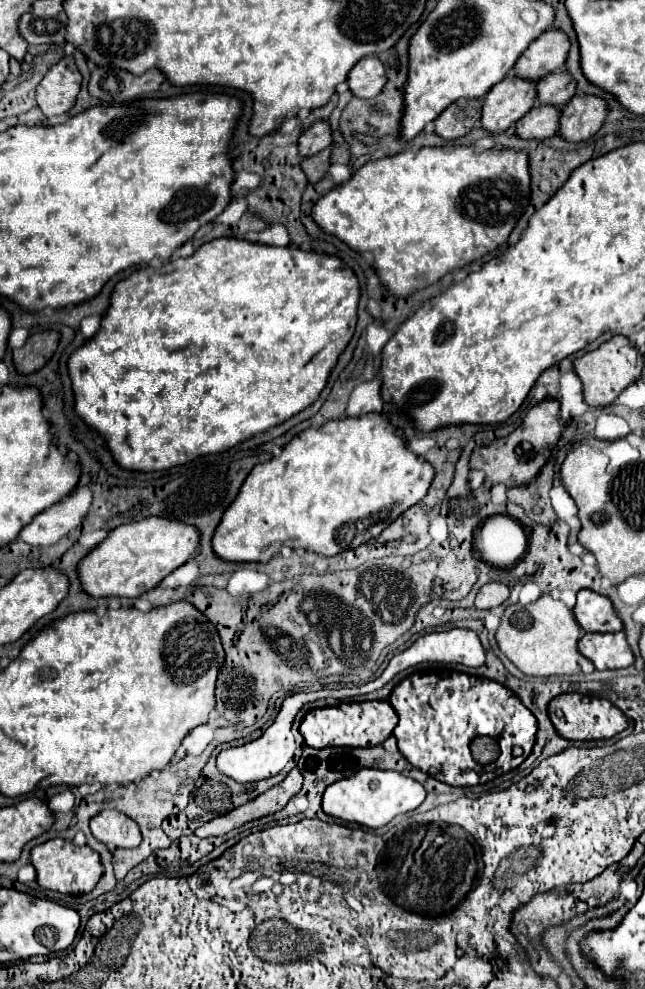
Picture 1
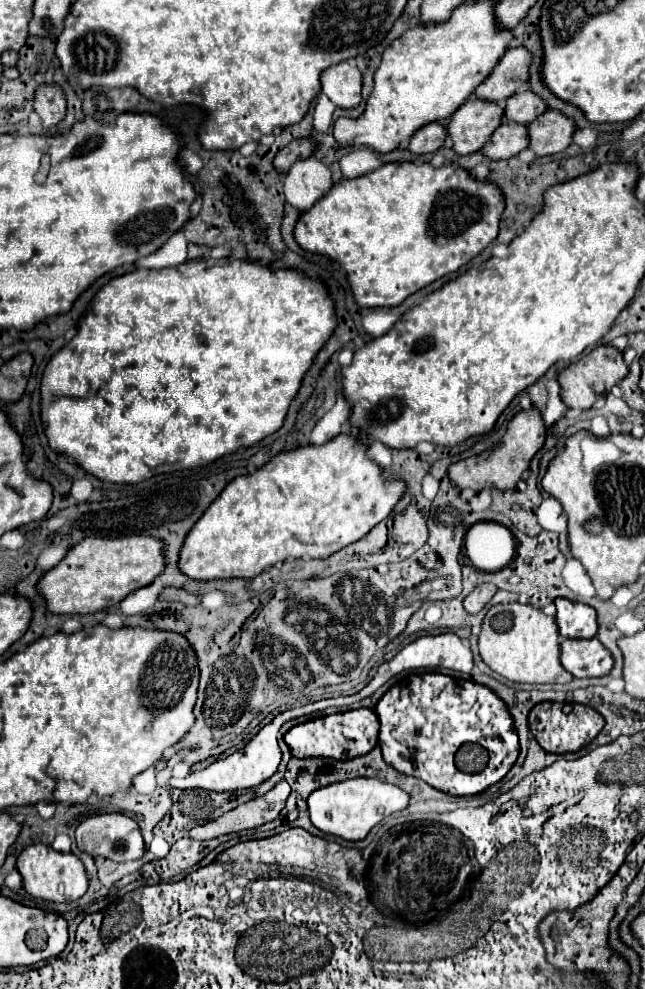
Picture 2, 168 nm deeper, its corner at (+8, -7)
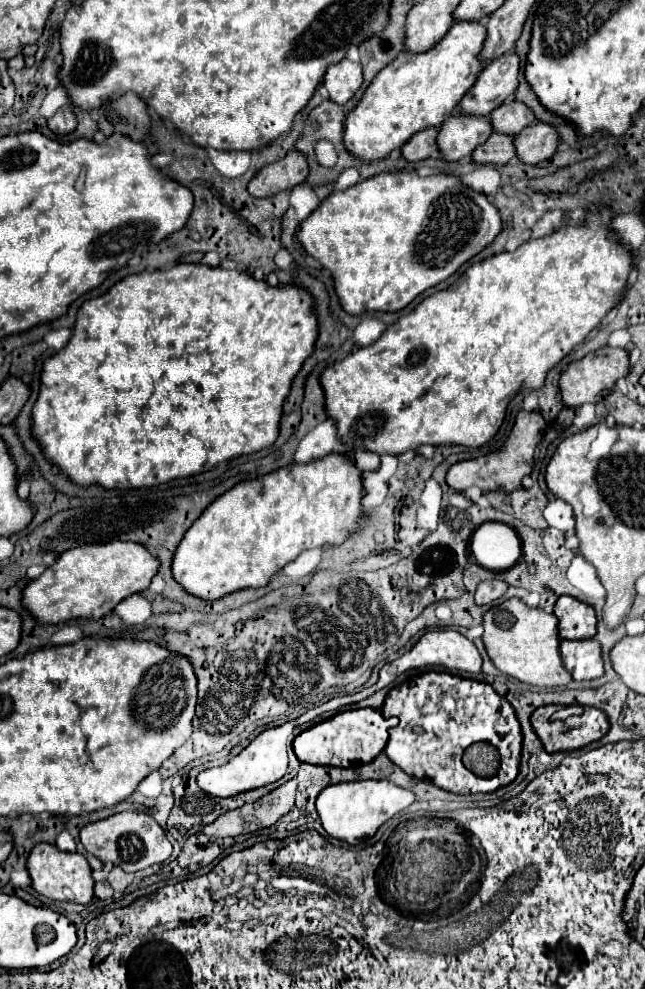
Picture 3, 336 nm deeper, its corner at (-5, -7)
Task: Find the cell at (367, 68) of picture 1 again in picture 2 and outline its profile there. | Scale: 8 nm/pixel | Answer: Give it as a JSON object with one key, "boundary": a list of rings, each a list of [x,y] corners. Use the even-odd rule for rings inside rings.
{"boundary":[[[340,62],[320,74],[322,92],[338,108],[354,108],[362,100],[362,74],[352,62]]]}

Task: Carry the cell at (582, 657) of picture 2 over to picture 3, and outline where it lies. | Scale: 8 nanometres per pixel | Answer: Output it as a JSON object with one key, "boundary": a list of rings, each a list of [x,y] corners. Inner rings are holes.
{"boundary":[[[561,640],[559,650],[573,680],[593,680],[605,674],[601,644],[597,640]]]}

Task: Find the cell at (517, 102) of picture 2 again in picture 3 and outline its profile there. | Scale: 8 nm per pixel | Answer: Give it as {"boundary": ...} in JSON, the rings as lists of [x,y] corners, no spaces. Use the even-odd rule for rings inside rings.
{"boundary":[[[507,100],[491,114],[491,122],[495,126],[495,132],[519,134],[525,126],[531,126],[535,122],[535,114],[527,104],[519,100]]]}

